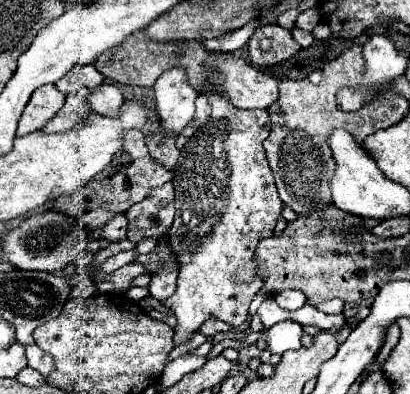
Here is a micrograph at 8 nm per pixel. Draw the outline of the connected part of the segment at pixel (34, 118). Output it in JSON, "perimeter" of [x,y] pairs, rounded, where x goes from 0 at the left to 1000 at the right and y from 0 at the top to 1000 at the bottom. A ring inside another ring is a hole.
{"perimeter":[[[137,216],[93,221],[78,236],[78,246],[49,297],[39,343],[54,348],[54,343],[102,327],[117,312],[117,302],[127,302],[151,277],[151,266],[156,266],[156,241],[137,226]]]}

